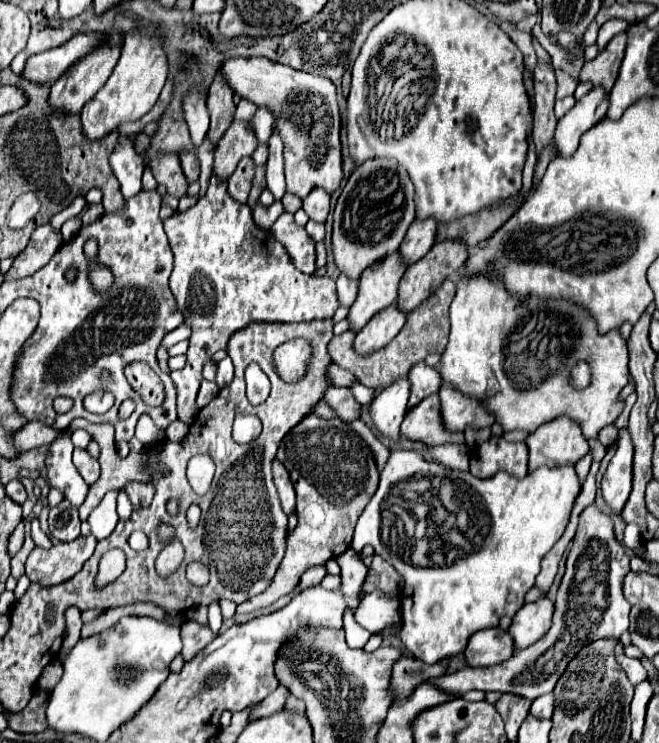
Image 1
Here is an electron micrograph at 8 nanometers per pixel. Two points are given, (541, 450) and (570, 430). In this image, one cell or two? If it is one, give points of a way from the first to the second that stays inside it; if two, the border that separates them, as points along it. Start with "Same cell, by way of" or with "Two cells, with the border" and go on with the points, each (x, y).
Same cell, by way of (558, 444)

